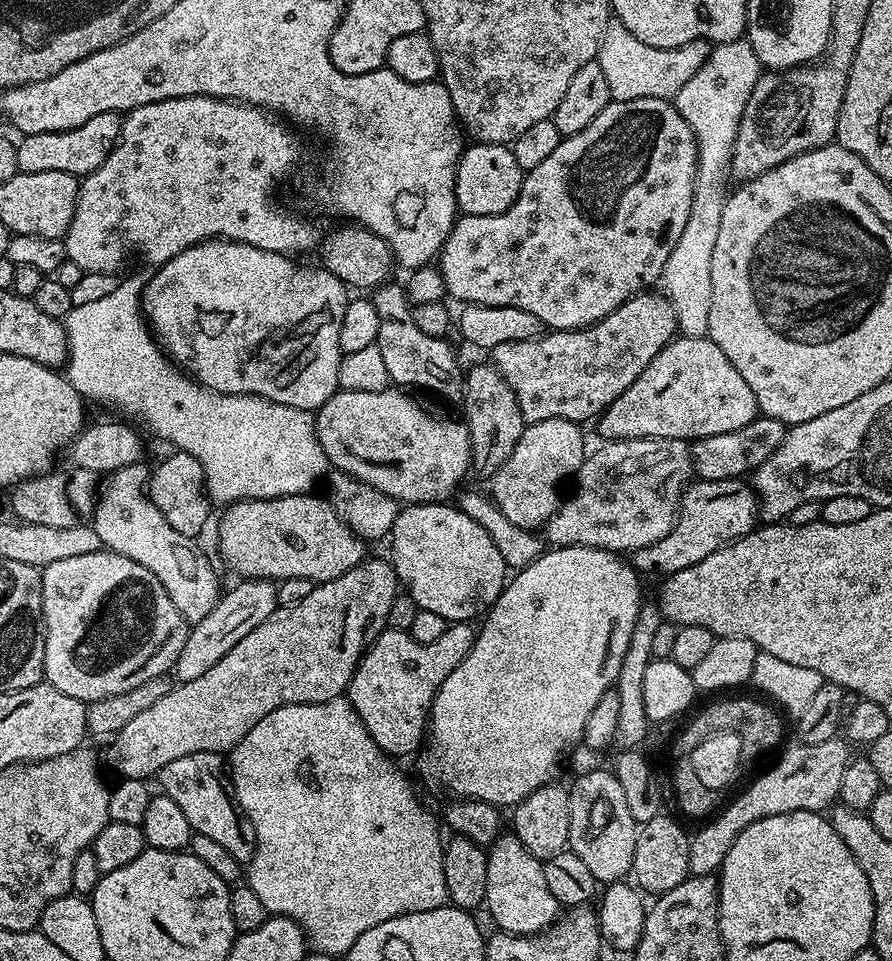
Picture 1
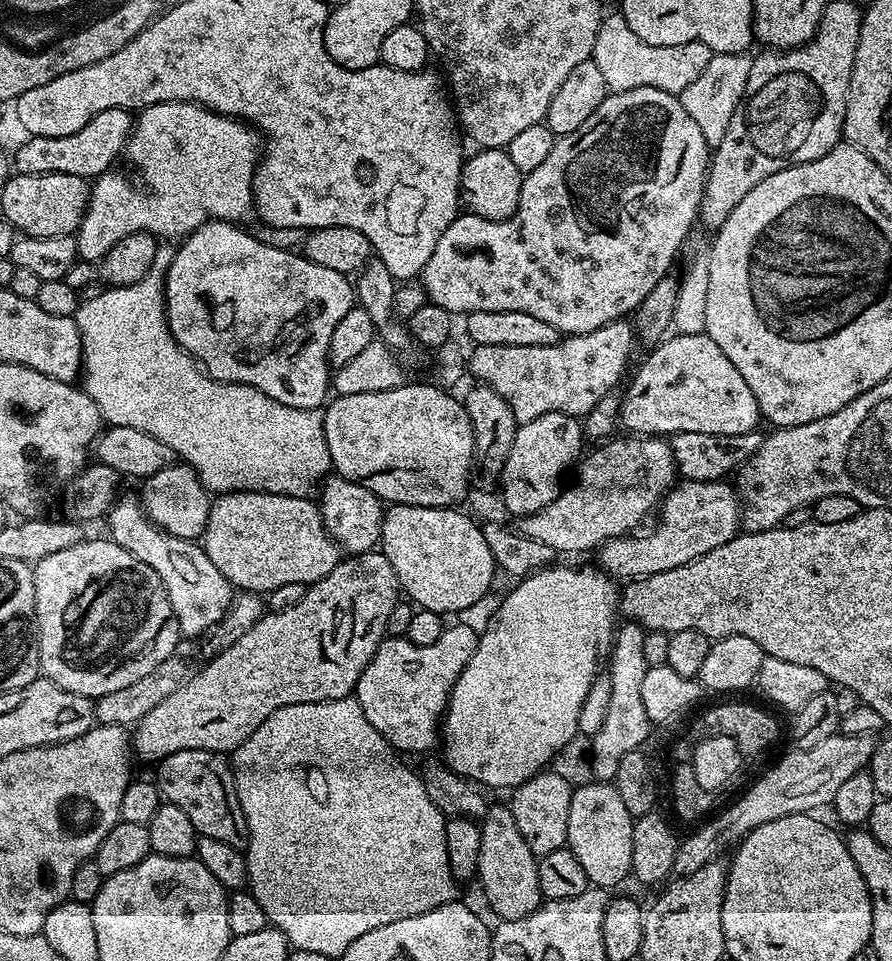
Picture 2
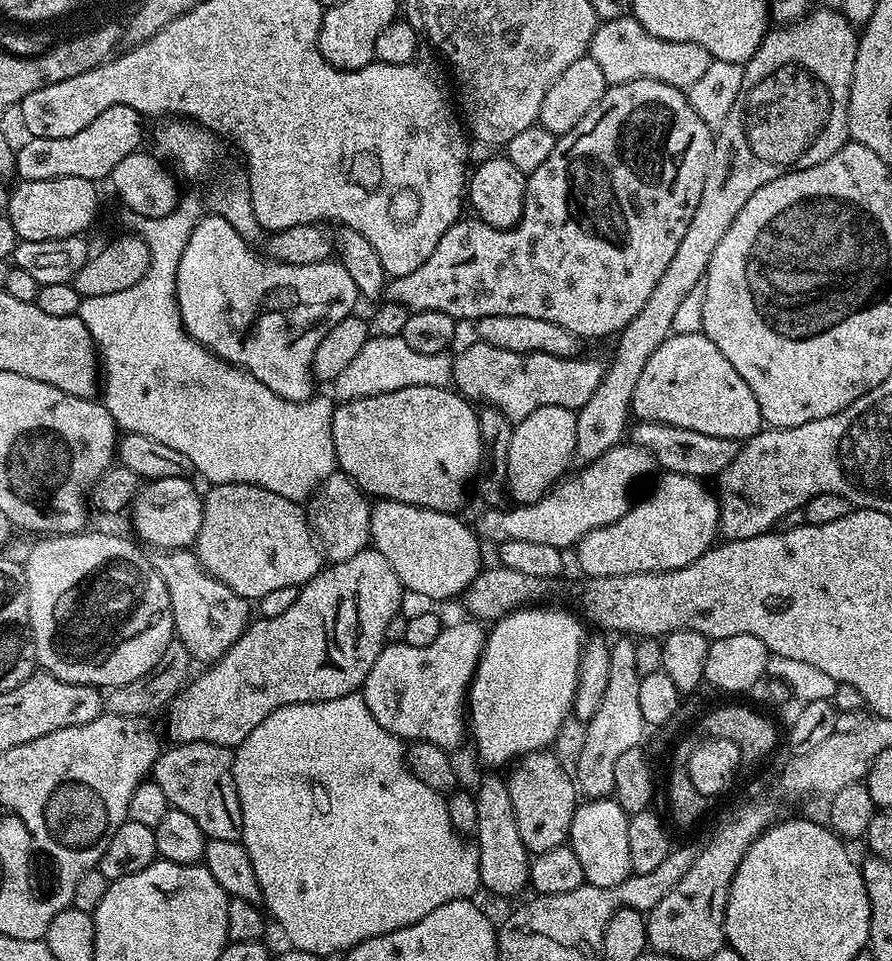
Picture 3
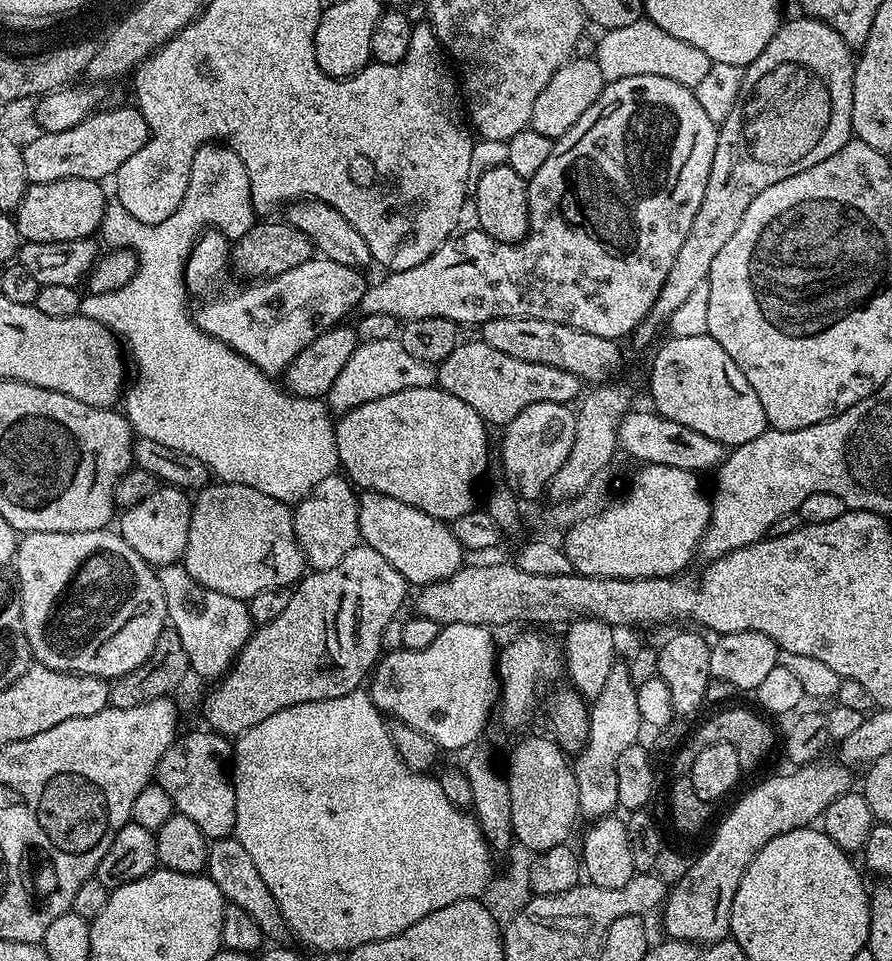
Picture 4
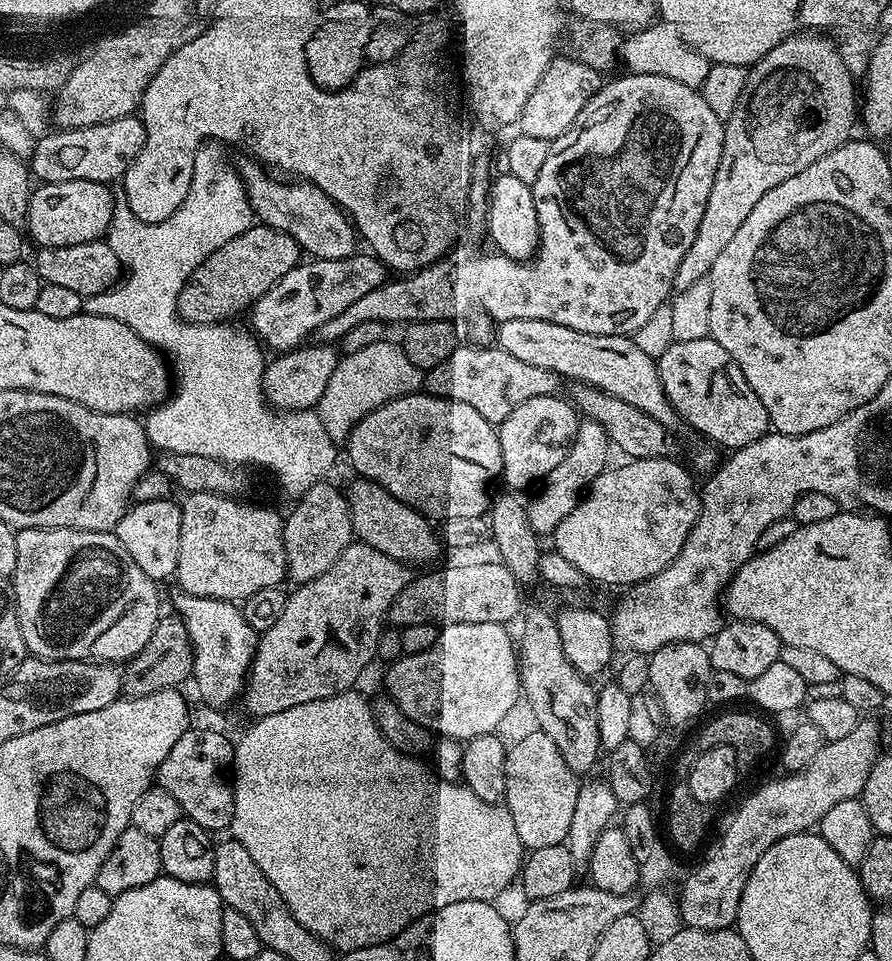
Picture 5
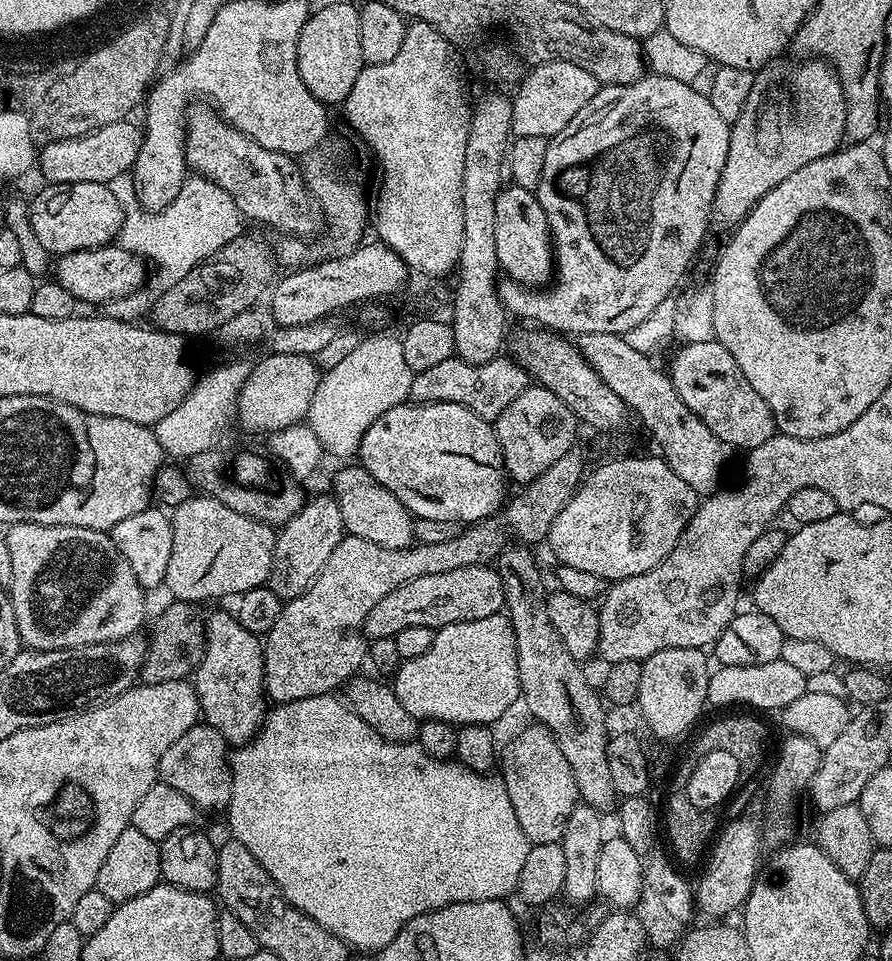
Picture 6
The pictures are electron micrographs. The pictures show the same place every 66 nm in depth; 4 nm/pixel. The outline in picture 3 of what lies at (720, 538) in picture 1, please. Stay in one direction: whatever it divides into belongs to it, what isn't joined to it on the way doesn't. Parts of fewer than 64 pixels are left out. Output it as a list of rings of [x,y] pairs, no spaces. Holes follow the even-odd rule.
[[[664,472],[661,480],[652,488],[652,493],[645,500],[640,500],[629,507],[628,513],[618,522],[610,522],[610,526],[602,526],[590,530],[575,545],[576,560],[584,571],[585,577],[617,576],[618,574],[634,574],[635,572],[669,572],[675,568],[690,566],[690,562],[698,559],[717,543],[720,532],[720,501],[708,493],[703,479],[686,474]]]

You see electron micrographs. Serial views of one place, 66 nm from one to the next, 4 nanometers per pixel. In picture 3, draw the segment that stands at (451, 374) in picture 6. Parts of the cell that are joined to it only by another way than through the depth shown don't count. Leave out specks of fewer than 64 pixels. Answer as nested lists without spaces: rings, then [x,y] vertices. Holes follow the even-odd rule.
[[[472,342],[465,352],[455,353],[452,384],[465,400],[481,400],[481,405],[497,408],[515,425],[542,406],[579,410],[586,402],[590,402],[590,394],[598,390],[598,382],[602,382],[605,367],[603,359],[595,360],[594,357],[583,354],[555,356],[537,352],[518,353]]]

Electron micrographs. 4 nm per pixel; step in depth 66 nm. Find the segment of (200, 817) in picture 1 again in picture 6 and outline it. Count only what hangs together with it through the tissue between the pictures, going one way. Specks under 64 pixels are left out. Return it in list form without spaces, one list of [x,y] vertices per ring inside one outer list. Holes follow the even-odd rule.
[[[198,722],[166,754],[162,754],[158,776],[165,784],[169,784],[178,794],[185,796],[197,809],[227,809],[232,797],[232,766],[230,763],[230,746],[211,728],[207,722]]]

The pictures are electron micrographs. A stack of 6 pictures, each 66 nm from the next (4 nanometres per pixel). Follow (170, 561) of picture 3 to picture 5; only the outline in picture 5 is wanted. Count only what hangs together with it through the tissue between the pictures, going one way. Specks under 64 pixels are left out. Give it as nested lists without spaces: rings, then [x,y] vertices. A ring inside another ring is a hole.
[[[179,590],[173,591],[175,615],[183,620],[192,643],[192,674],[200,696],[212,708],[224,708],[237,703],[243,693],[252,659],[256,653],[258,633],[246,622],[243,611],[233,601],[218,598],[198,598]]]

